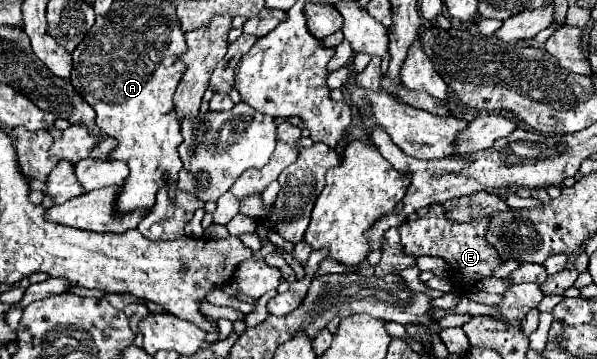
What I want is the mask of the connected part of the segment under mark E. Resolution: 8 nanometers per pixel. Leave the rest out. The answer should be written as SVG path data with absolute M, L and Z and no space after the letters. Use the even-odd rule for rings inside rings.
M430 204L428 214L410 222L404 222L400 232L400 246L402 252L408 256L438 256L444 258L450 266L450 282L458 292L464 292L470 288L470 284L488 278L494 274L494 270L504 264L504 258L500 252L488 244L486 232L490 228L490 218L480 218L472 222L452 222L446 218L446 212L442 204Z

